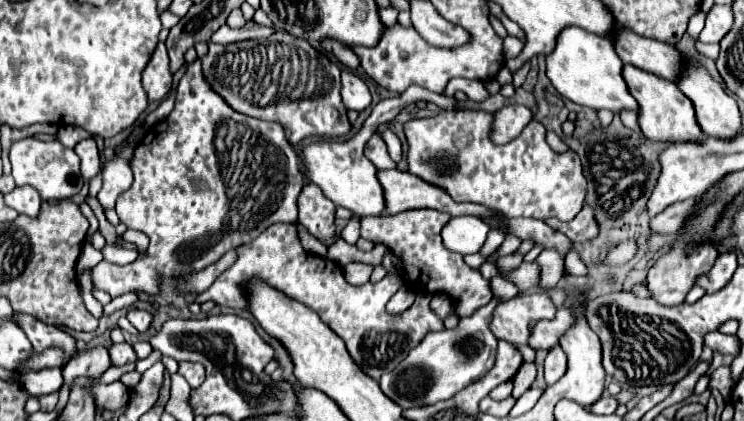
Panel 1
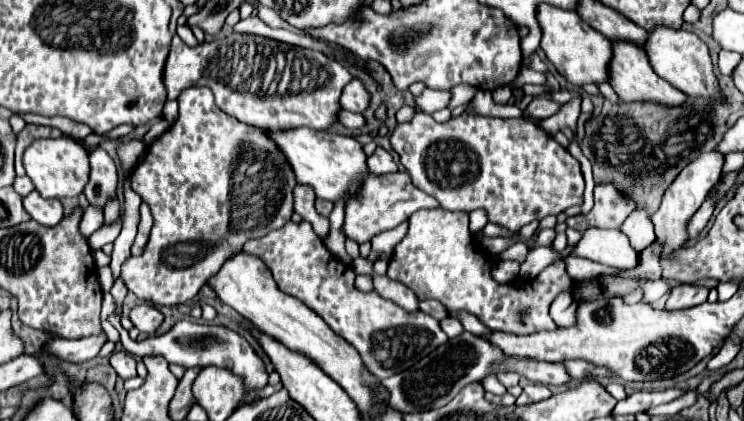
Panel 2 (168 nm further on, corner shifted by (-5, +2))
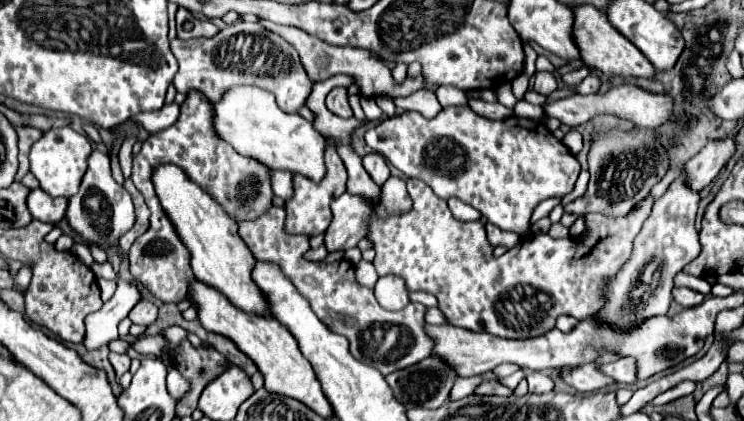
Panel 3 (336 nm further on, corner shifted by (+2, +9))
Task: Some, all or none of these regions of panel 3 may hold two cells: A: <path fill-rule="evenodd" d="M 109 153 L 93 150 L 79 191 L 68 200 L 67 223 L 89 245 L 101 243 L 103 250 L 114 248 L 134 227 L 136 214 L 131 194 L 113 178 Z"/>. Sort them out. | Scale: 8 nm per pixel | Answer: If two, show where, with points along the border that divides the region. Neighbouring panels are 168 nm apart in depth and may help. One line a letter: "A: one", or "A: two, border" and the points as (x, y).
A: one

